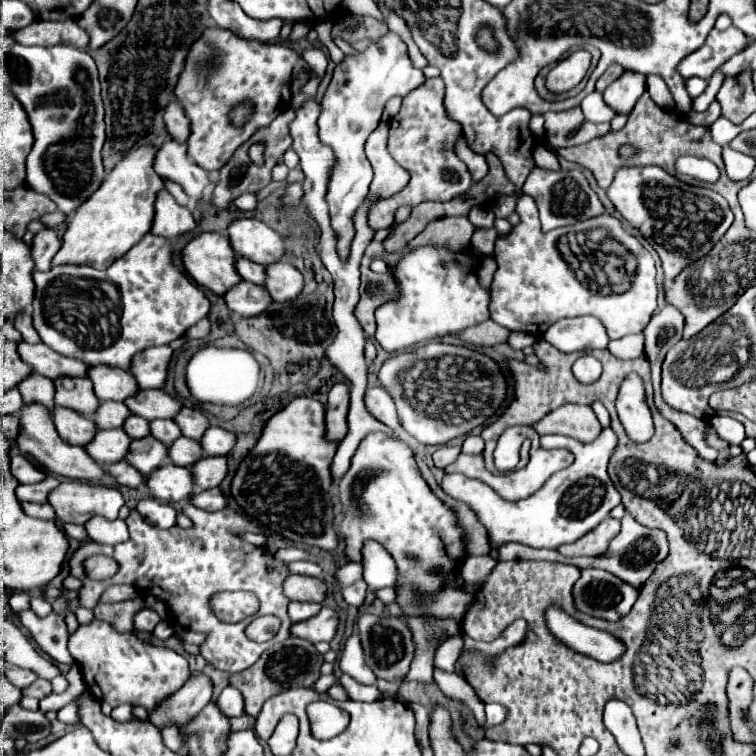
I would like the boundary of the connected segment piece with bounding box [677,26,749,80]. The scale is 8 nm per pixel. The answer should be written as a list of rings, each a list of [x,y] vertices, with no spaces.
[[[735,26],[727,28],[727,30],[711,30],[707,42],[693,54],[689,54],[687,58],[683,58],[683,62],[679,64],[679,74],[683,78],[705,78],[709,80],[713,76],[713,72],[727,62],[731,56],[739,54],[741,50],[745,50],[749,46],[749,38],[745,32],[737,30]]]

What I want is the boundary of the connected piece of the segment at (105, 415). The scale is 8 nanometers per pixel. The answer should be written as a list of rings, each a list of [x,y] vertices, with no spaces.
[[[101,402],[99,408],[95,410],[95,414],[91,416],[91,420],[95,422],[95,426],[99,430],[121,428],[123,418],[127,418],[127,414],[131,414],[131,412],[127,410],[127,406],[123,402]]]

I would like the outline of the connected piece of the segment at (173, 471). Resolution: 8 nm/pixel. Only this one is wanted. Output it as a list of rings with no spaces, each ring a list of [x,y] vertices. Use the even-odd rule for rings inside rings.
[[[175,464],[159,466],[145,478],[145,486],[153,498],[167,504],[189,500],[195,488],[191,482],[191,472]]]

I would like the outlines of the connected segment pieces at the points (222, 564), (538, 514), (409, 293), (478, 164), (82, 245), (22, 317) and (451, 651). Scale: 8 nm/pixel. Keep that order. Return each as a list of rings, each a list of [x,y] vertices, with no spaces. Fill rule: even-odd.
[[[183,502],[183,514],[193,520],[193,528],[183,530],[179,526],[173,526],[171,530],[159,530],[159,528],[143,522],[143,518],[139,516],[137,510],[131,510],[131,516],[127,518],[127,524],[129,524],[129,540],[127,542],[115,544],[115,546],[87,542],[85,546],[81,546],[69,562],[71,574],[83,582],[83,588],[79,592],[79,602],[85,608],[93,610],[99,596],[103,594],[103,590],[107,586],[133,584],[141,596],[153,594],[159,600],[163,600],[169,606],[169,614],[173,618],[171,622],[179,624],[185,630],[201,632],[207,636],[199,648],[201,648],[201,656],[209,664],[213,664],[217,670],[223,670],[229,674],[241,672],[241,670],[249,668],[251,664],[255,664],[257,658],[269,646],[289,638],[289,628],[291,628],[291,620],[287,618],[289,600],[285,598],[285,594],[281,590],[281,584],[287,578],[285,562],[275,560],[265,548],[251,546],[237,538],[239,532],[259,530],[259,528],[255,528],[257,522],[249,520],[237,506],[223,508],[219,512],[205,512],[205,510],[191,506],[189,502]],[[93,554],[103,554],[103,556],[113,558],[119,564],[117,574],[113,574],[107,580],[91,580],[85,574],[83,562],[87,558],[91,558]],[[267,566],[273,566],[275,572],[267,572]],[[221,590],[253,592],[261,602],[261,608],[257,614],[259,616],[261,614],[277,616],[281,620],[279,632],[269,642],[257,644],[243,634],[245,626],[251,622],[249,618],[245,618],[243,622],[237,622],[237,624],[225,624],[225,622],[217,620],[209,608],[209,596],[215,592],[221,592]]]
[[[603,428],[601,434],[589,444],[567,436],[540,437],[543,448],[553,449],[554,444],[557,444],[557,448],[571,450],[575,454],[575,462],[565,470],[555,472],[541,490],[525,500],[507,502],[499,498],[487,484],[465,478],[463,474],[445,474],[441,486],[447,494],[461,502],[467,502],[477,512],[483,526],[487,526],[487,532],[491,534],[491,542],[495,542],[495,546],[503,542],[521,542],[531,548],[557,548],[559,544],[575,542],[599,522],[603,522],[605,516],[621,502],[607,476],[607,462],[617,444],[617,438],[611,428]]]
[[[423,246],[407,254],[395,268],[395,278],[403,290],[397,302],[383,304],[377,310],[377,342],[389,350],[403,350],[429,338],[449,336],[463,328],[475,326],[489,318],[489,290],[479,286],[477,266],[467,252],[451,252],[445,248]]]
[[[459,138],[459,140],[455,142],[455,154],[457,154],[457,156],[465,162],[465,166],[469,168],[469,174],[471,174],[473,182],[477,182],[479,178],[483,178],[483,176],[487,174],[487,162],[485,162],[485,156],[475,154],[475,152],[467,146],[465,138]]]
[[[153,146],[133,150],[123,162],[119,162],[103,180],[97,192],[93,192],[77,210],[67,218],[67,228],[61,238],[61,248],[53,256],[51,264],[87,264],[103,270],[121,258],[133,242],[139,242],[149,232],[153,220],[153,202],[157,190],[163,188],[163,180],[153,172],[151,162],[155,156]]]
[[[19,312],[19,314],[15,316],[15,328],[21,332],[23,340],[27,340],[27,342],[31,342],[31,344],[39,342],[39,336],[35,334],[35,328],[33,328],[33,324],[31,324],[31,316],[29,316],[27,312]]]
[[[459,634],[447,638],[439,648],[437,648],[437,654],[435,654],[435,662],[433,666],[443,670],[443,672],[457,672],[455,670],[455,660],[459,656],[459,650],[463,648],[463,638],[459,638]]]

